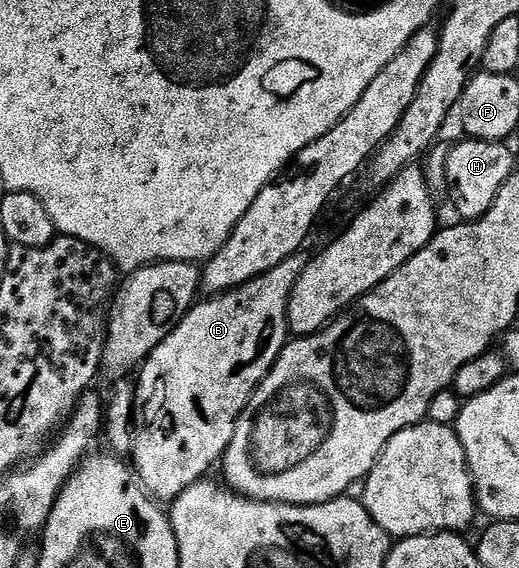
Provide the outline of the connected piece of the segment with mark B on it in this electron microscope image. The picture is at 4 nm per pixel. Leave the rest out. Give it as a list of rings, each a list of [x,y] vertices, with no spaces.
[[[302,252],[293,254],[248,284],[226,294],[207,297],[207,302],[199,301],[191,306],[184,320],[180,320],[174,331],[156,344],[154,351],[142,363],[142,375],[136,381],[136,398],[142,419],[139,422],[137,419],[132,434],[132,470],[151,499],[159,503],[173,503],[192,484],[203,481],[213,466],[215,469],[221,463],[236,432],[238,417],[286,347],[288,304],[296,280],[300,280],[308,261],[307,255],[304,255]]]

